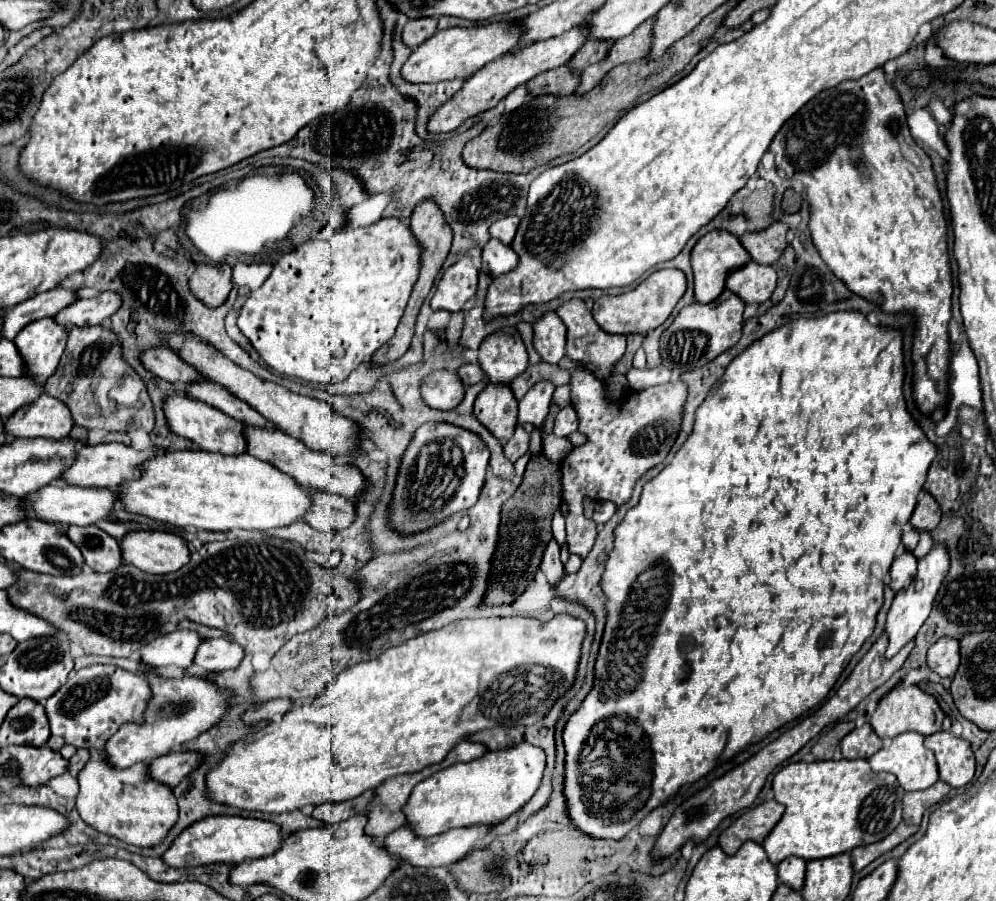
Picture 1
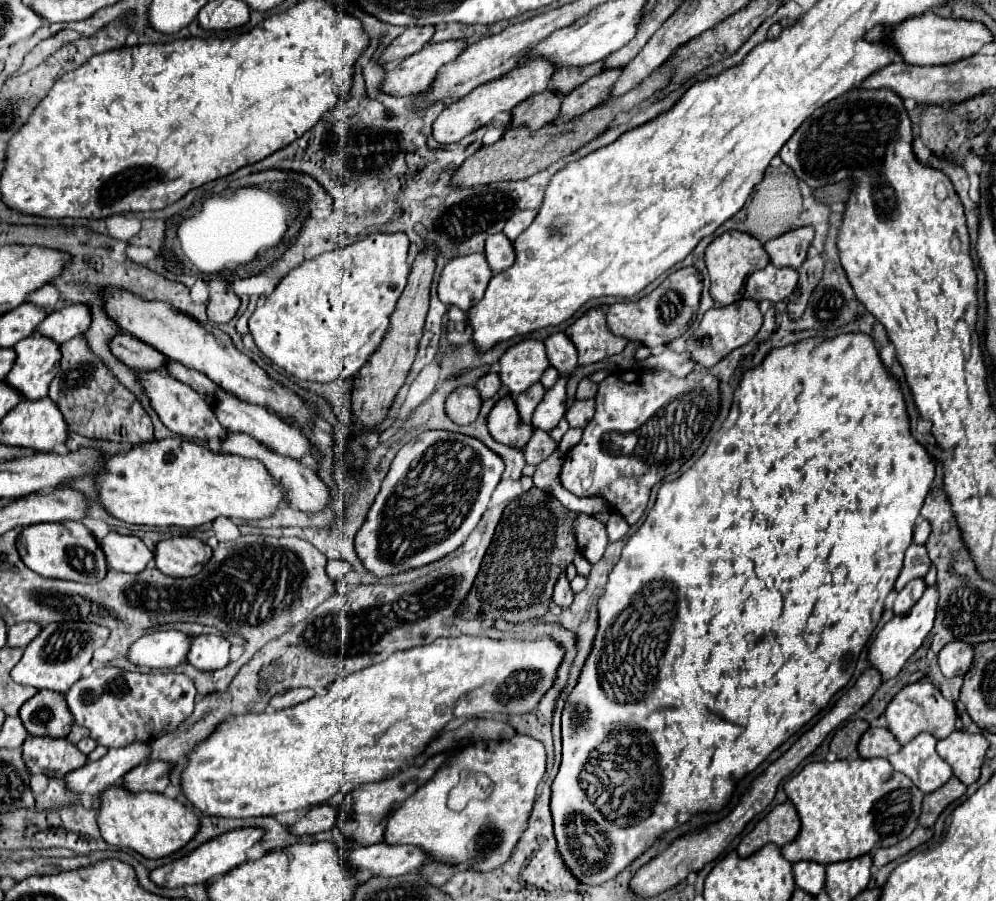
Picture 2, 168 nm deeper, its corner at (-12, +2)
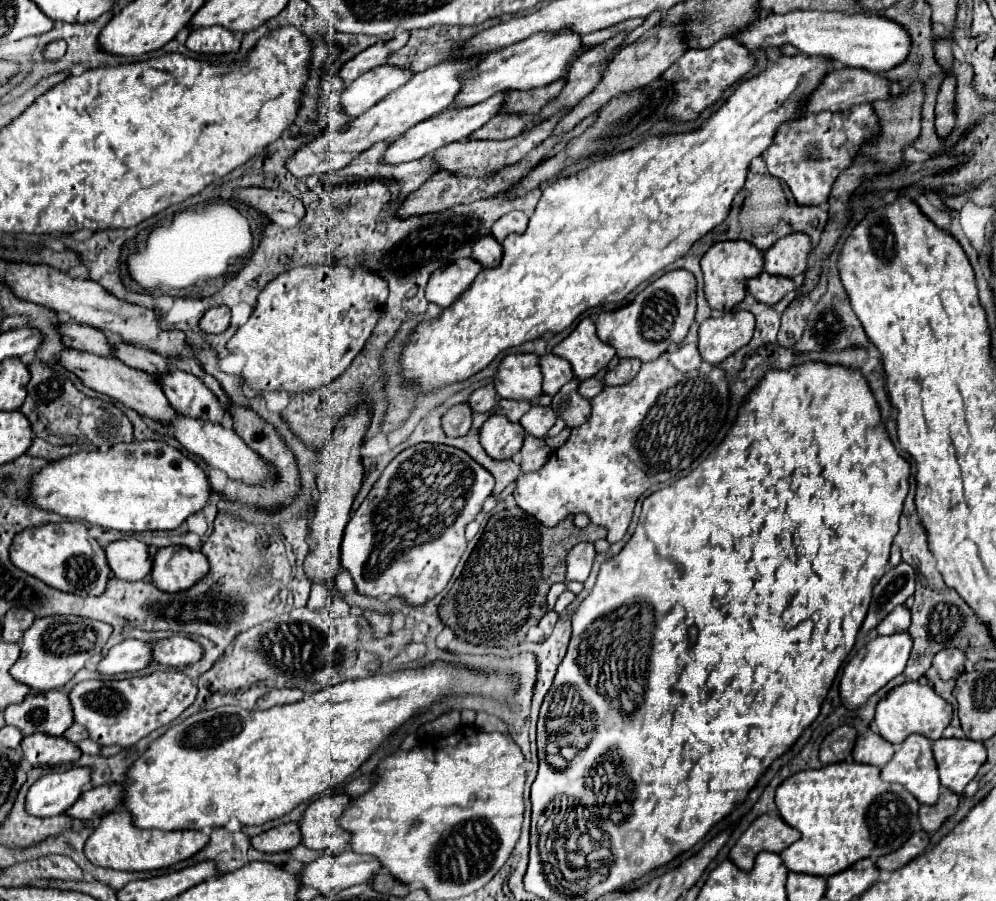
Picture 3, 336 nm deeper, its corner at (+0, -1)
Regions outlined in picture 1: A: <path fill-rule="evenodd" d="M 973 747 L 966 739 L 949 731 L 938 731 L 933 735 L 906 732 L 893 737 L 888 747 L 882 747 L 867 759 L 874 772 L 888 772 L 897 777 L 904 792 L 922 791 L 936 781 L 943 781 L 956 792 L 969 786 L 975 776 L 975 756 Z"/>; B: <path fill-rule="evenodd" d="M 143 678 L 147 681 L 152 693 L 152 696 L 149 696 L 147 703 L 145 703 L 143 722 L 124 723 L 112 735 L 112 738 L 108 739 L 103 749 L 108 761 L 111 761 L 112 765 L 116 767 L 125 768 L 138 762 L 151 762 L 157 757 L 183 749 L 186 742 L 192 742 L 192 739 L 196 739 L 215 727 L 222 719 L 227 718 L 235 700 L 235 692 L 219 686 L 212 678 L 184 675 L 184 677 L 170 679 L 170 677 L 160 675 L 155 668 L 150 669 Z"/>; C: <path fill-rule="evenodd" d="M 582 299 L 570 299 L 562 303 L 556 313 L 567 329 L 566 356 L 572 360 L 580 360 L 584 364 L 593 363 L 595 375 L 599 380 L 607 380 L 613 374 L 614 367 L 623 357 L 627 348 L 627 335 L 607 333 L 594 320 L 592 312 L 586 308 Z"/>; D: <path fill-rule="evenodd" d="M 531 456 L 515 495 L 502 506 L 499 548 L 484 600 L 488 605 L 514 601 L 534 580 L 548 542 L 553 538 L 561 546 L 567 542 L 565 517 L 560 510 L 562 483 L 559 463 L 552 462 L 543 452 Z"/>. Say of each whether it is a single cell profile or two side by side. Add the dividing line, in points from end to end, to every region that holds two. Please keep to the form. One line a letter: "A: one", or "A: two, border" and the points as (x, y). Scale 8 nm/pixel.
A: two, border (925, 736), (922, 742), (934, 756), (939, 779)
B: one
C: one
D: two, border (559, 509), (553, 514), (550, 521), (553, 537)

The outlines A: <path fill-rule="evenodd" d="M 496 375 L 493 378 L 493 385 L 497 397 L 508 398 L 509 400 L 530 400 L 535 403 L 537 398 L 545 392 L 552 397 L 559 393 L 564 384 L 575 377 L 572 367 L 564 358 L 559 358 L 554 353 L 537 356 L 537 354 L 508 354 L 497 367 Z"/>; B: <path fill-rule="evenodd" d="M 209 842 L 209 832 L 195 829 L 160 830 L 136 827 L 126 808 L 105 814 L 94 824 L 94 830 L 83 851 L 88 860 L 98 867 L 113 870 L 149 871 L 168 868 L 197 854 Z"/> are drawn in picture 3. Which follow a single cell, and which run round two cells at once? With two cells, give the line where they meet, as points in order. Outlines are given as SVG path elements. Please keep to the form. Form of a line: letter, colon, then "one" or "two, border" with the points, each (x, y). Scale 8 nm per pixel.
A: two, border (539, 356), (538, 364), (542, 377), (541, 389), (543, 391)
B: one

